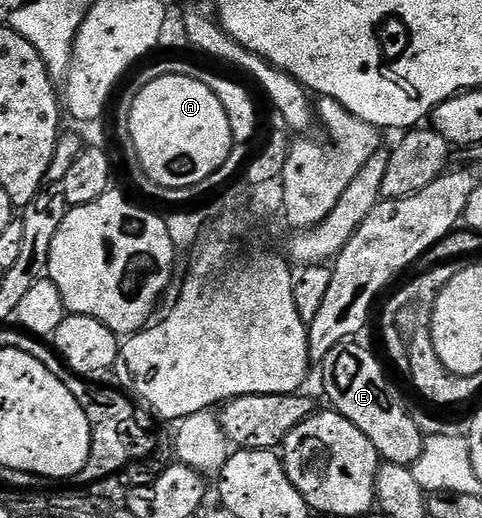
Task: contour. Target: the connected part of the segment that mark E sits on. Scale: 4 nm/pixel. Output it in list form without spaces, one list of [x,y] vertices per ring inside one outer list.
[[[359,340],[344,341],[322,362],[324,369],[324,393],[335,412],[341,413],[374,447],[389,465],[411,467],[422,455],[426,436],[418,422],[412,418],[404,397],[388,382],[380,361]]]

